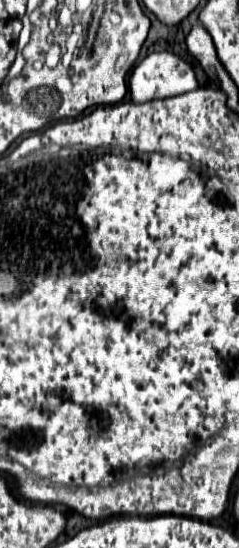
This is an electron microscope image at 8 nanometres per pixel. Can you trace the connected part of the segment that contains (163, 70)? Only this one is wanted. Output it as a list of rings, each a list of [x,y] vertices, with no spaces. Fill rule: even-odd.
[[[168,51],[144,57],[130,77],[132,101],[144,103],[194,91],[198,87],[192,67],[178,55]]]

